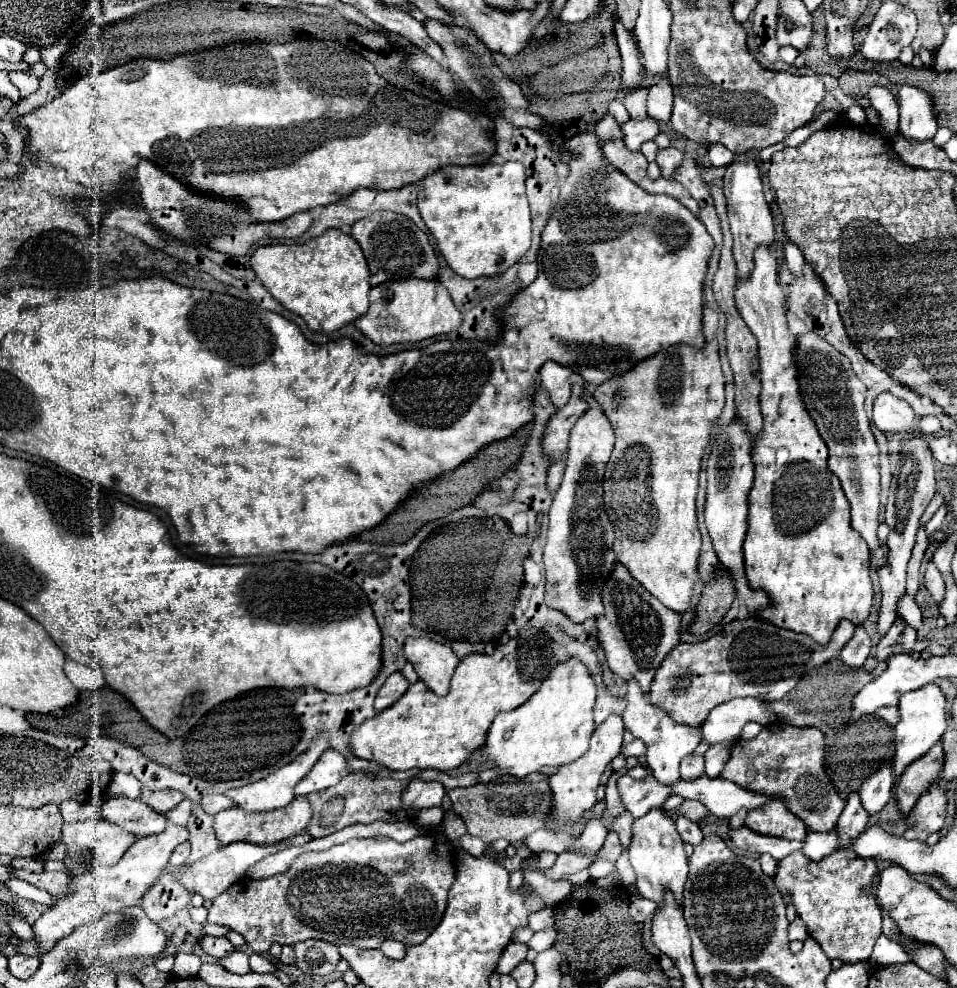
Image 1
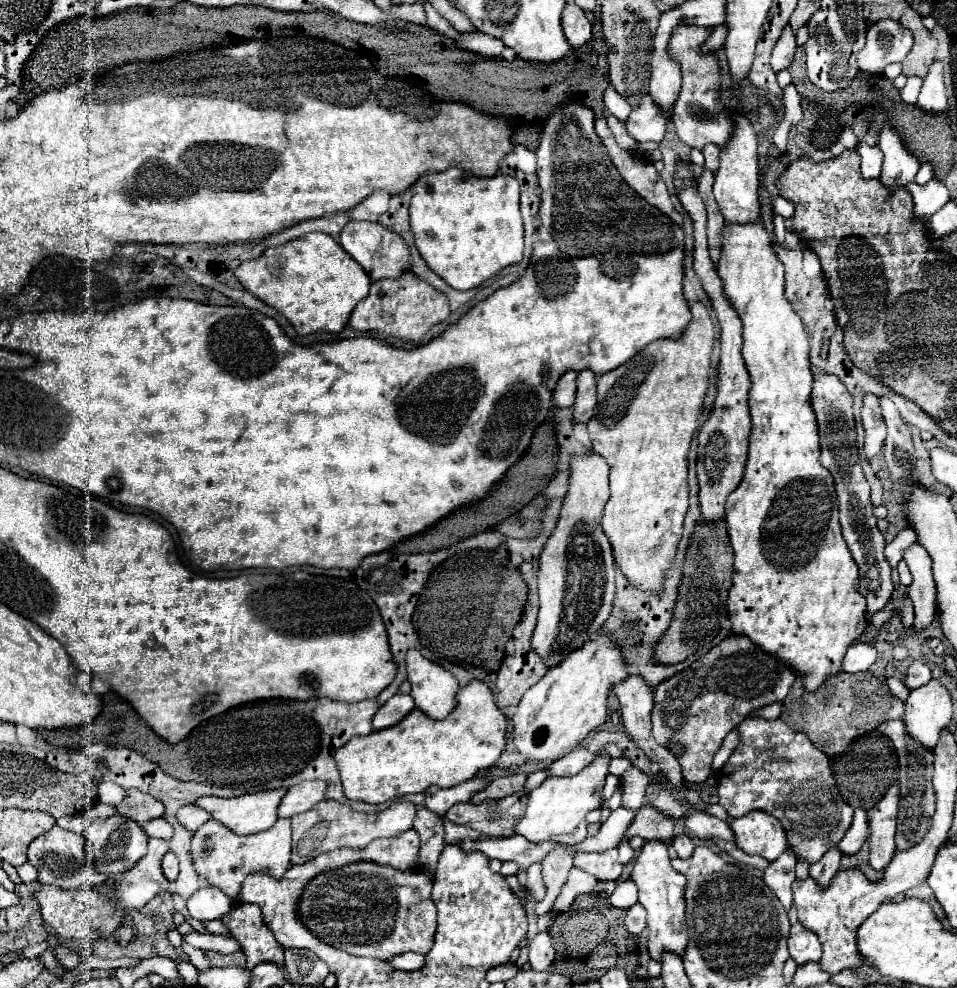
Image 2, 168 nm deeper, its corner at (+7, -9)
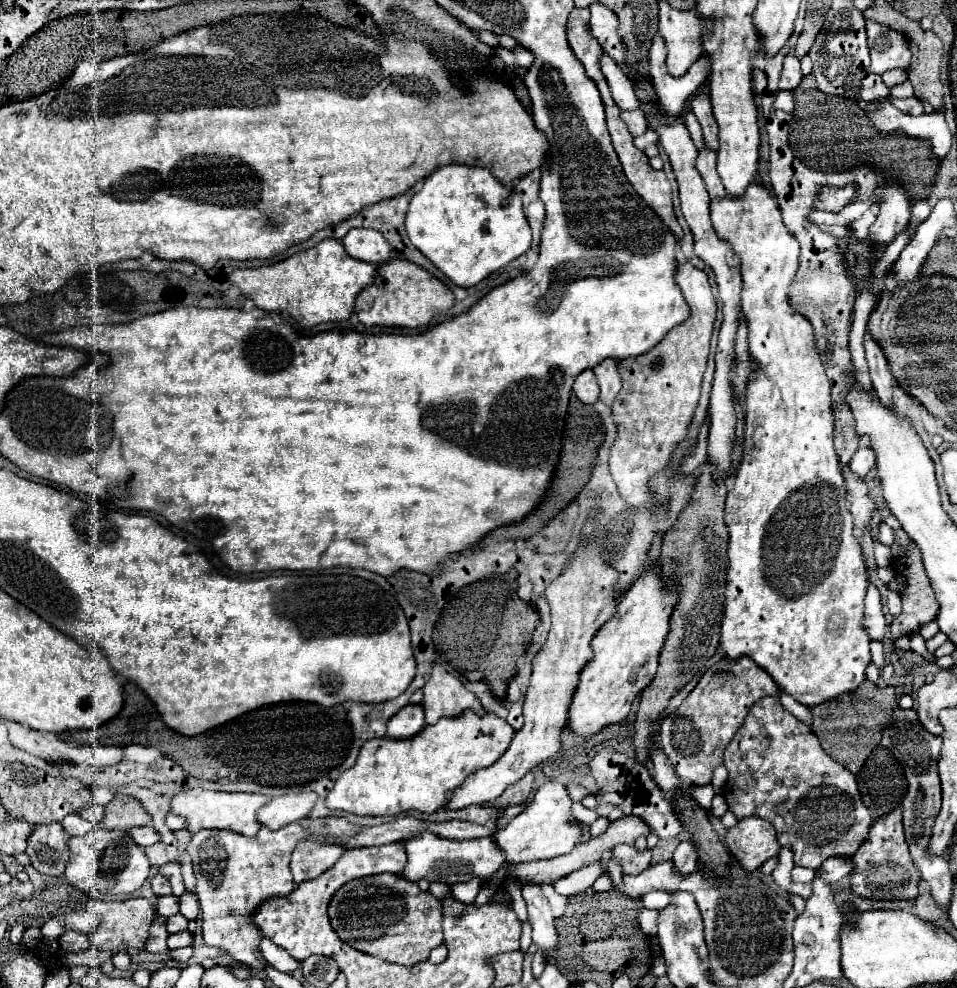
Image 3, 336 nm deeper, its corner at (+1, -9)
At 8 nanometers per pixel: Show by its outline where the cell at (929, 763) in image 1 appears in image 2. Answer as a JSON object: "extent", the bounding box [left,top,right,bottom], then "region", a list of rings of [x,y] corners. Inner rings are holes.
{"extent":[868,782,900,870],"region":[[[894,782],[884,798],[868,812],[868,824],[870,824],[870,866],[876,870],[882,870],[892,860],[896,846],[894,846],[894,834],[896,834],[896,812],[898,812],[898,796],[900,796],[900,784]]]}

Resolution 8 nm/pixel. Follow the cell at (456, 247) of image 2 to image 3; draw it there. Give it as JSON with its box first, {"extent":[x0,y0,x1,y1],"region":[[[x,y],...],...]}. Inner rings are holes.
{"extent":[406,164,532,288],"region":[[[450,164],[438,168],[432,176],[424,178],[424,186],[418,194],[412,196],[406,212],[406,234],[410,242],[438,268],[442,270],[456,286],[468,288],[516,260],[518,256],[530,250],[532,230],[522,210],[522,200],[516,192],[502,194],[502,186],[494,180],[488,168],[460,166]]]}

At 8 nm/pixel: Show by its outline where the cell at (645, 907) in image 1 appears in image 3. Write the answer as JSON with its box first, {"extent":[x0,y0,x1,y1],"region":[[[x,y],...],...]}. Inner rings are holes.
{"extent":[638,910,658,936],"region":[[[642,910],[642,912],[640,912],[640,918],[638,918],[638,920],[640,920],[640,928],[642,928],[644,934],[654,936],[654,934],[658,932],[656,916],[658,916],[658,912],[650,912],[650,910]]]}

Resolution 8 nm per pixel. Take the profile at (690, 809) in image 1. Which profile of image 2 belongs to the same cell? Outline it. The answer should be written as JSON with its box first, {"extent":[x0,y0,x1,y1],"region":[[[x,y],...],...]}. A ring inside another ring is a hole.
{"extent":[622,806,676,842],"region":[[[642,806],[636,812],[636,818],[632,820],[622,842],[626,842],[632,836],[642,836],[644,840],[654,840],[654,838],[670,840],[674,836],[674,826],[676,826],[676,818],[666,816],[654,806]]]}

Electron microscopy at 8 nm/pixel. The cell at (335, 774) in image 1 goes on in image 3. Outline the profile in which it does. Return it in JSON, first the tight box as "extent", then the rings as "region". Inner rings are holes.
{"extent":[258,792,316,830],"region":[[[314,792],[276,796],[258,810],[258,822],[270,830],[278,830],[292,822],[300,822],[316,804]]]}

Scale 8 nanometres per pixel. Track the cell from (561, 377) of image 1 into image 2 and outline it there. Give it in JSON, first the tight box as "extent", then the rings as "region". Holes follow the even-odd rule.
{"extent":[552,372,576,408],"region":[[[566,372],[560,376],[554,392],[552,392],[552,400],[558,408],[570,408],[572,400],[576,398],[576,372]]]}

